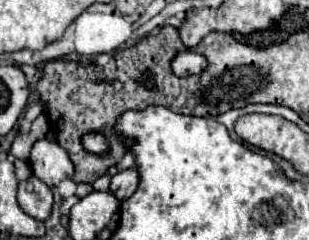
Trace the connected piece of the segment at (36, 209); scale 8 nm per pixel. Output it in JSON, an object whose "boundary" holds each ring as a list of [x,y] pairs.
{"boundary":[[[31,176],[25,182],[19,182],[17,190],[17,202],[25,214],[37,220],[47,220],[51,216],[53,206],[53,192],[51,188],[39,180],[37,176]]]}

